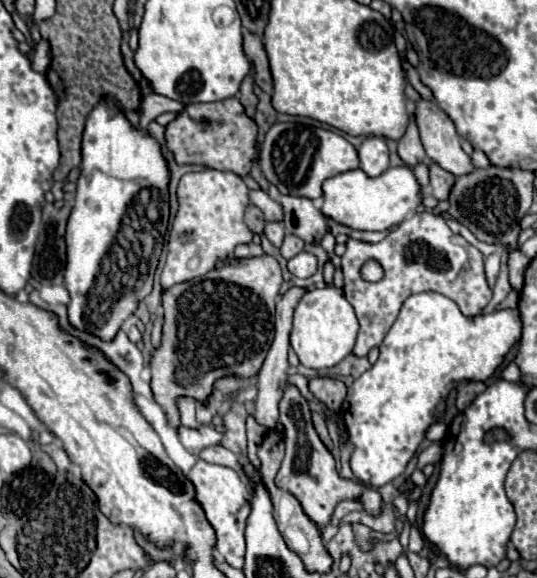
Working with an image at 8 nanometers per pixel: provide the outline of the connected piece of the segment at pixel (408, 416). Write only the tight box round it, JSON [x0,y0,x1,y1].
[341,292,521,488]

